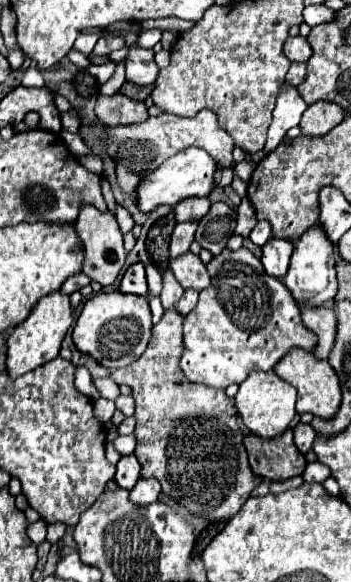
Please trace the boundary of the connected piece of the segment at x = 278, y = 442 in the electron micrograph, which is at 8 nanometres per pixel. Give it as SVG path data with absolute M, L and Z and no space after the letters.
M290 428L274 438L248 434L244 436L244 446L252 472L266 480L286 480L300 476L306 468L304 454L296 448Z

